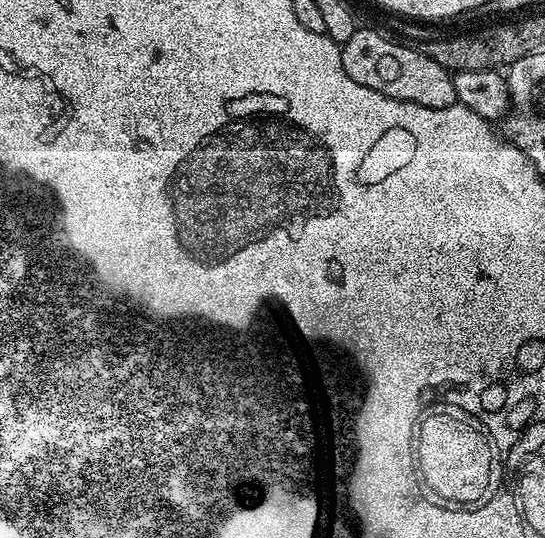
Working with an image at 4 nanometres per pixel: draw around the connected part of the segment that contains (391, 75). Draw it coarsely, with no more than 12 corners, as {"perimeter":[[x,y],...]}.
{"perimeter":[[357,27],[340,49],[354,82],[427,108],[457,103],[427,51]]}

